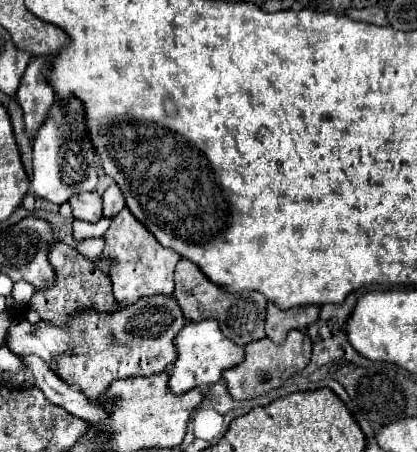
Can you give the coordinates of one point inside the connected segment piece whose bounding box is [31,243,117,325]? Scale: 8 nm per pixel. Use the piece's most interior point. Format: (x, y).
(80, 285)

